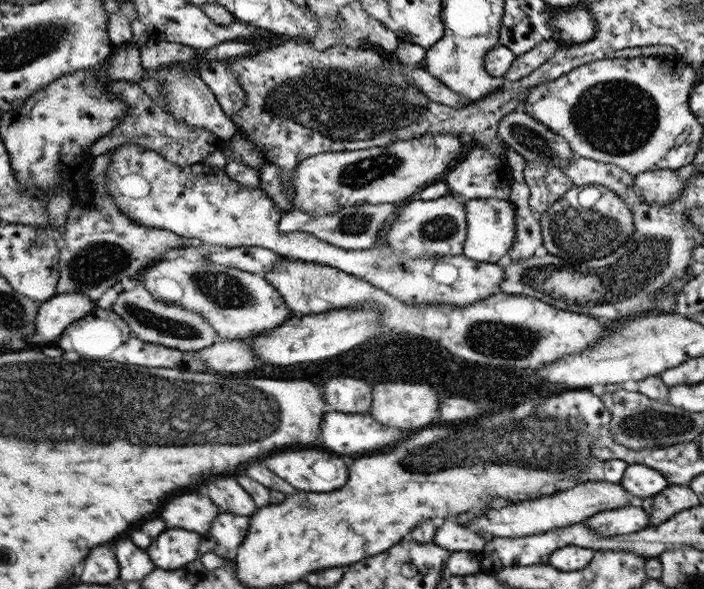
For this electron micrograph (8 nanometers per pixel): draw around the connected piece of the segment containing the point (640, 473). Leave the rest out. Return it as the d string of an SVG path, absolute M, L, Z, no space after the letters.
M642 464L628 465L621 479L622 487L643 500L658 495L669 486L669 481L660 472Z

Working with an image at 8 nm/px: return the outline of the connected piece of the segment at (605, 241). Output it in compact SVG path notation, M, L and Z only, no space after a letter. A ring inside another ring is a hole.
M600 184L573 185L538 219L548 254L574 263L609 256L634 234L634 217L628 203Z

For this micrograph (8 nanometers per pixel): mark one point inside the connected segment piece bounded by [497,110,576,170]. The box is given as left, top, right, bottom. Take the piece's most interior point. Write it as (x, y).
(532, 140)

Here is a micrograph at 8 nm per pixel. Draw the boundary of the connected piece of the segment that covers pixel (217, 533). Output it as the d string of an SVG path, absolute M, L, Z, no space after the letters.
M220 513L212 523L209 536L215 540L213 553L223 560L233 559L238 554L238 546L246 539L251 518L248 516Z

